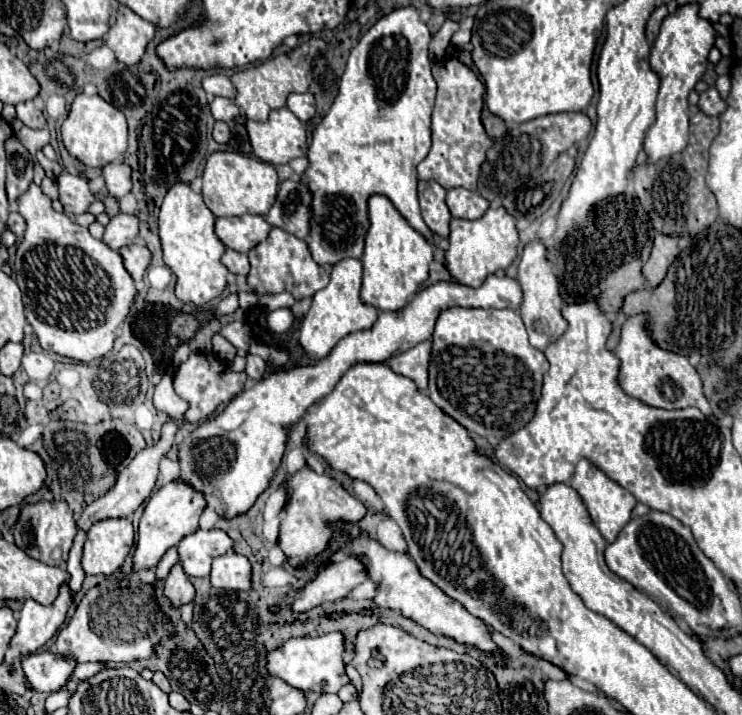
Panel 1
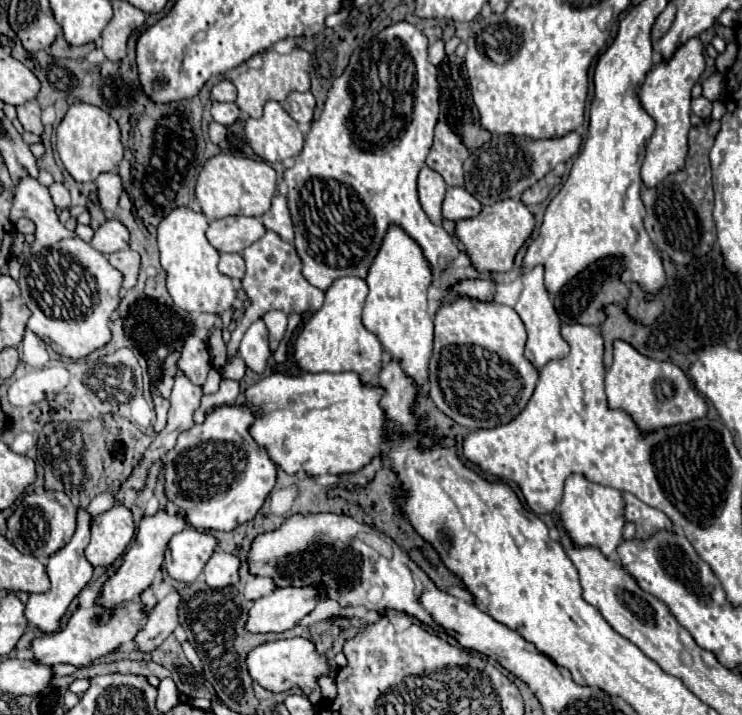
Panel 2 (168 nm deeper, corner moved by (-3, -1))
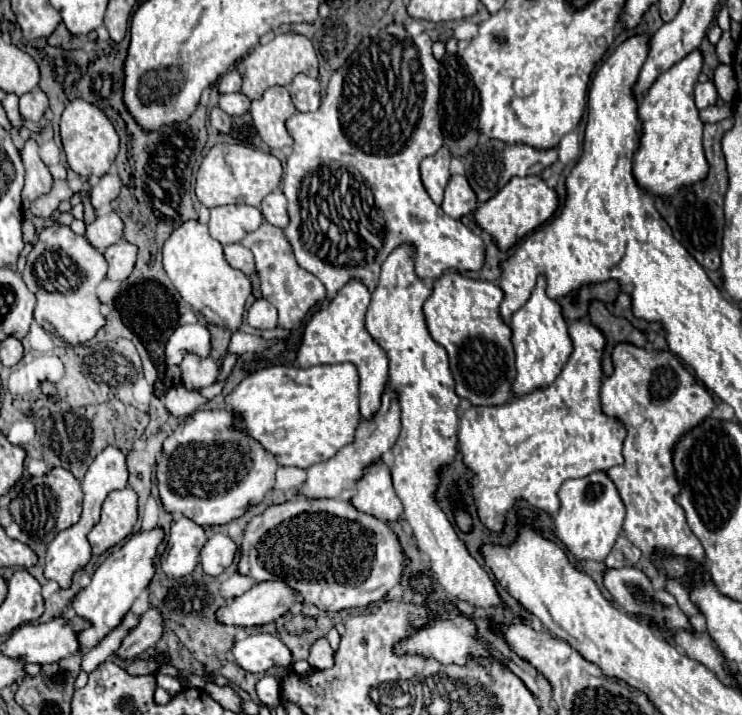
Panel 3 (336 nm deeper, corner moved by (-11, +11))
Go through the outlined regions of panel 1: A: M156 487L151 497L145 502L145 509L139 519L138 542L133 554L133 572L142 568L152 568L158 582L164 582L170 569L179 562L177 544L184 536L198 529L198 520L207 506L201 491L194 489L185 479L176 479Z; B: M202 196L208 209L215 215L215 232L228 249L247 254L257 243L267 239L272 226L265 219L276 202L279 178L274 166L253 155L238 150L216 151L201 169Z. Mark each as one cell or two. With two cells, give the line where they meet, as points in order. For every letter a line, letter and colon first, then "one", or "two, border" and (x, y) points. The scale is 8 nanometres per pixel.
A: two, border (176, 546), (172, 546), (161, 557), (154, 569)
B: two, border (217, 217), (244, 213), (260, 214), (264, 217)

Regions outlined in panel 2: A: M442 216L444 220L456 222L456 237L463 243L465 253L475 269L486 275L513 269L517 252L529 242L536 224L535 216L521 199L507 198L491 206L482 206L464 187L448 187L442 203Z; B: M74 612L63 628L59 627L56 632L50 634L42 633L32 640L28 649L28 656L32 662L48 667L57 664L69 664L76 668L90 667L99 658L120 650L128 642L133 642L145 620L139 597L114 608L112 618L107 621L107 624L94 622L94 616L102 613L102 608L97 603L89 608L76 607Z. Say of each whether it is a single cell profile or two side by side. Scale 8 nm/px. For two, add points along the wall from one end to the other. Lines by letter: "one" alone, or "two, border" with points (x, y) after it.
A: two, border (482, 206), (473, 217), (459, 219), (456, 222)
B: one

